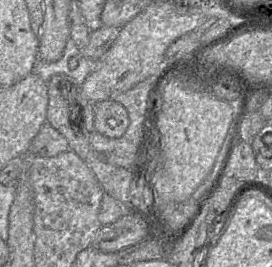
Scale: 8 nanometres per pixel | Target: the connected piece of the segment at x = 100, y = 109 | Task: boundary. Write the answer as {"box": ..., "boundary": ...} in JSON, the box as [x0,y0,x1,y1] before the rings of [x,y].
{"box":[93,100,129,138],"boundary":[[[112,100],[93,104],[94,130],[108,138],[120,138],[129,126],[129,116],[122,104]]]}

